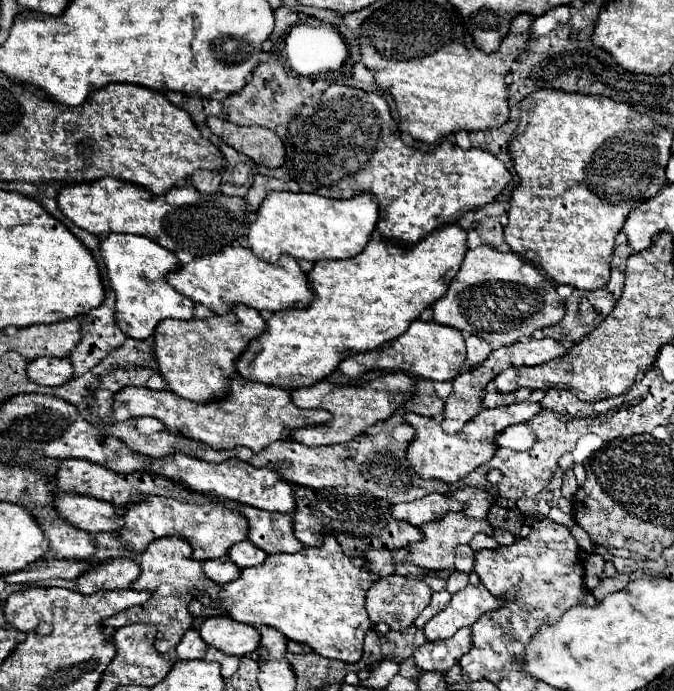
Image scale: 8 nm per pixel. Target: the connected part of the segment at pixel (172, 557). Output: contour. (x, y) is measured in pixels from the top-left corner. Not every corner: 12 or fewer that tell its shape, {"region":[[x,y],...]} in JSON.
{"region":[[154,539],[134,591],[152,597],[102,621],[156,625],[154,649],[172,653],[194,617],[196,593],[218,597],[192,547]]}

